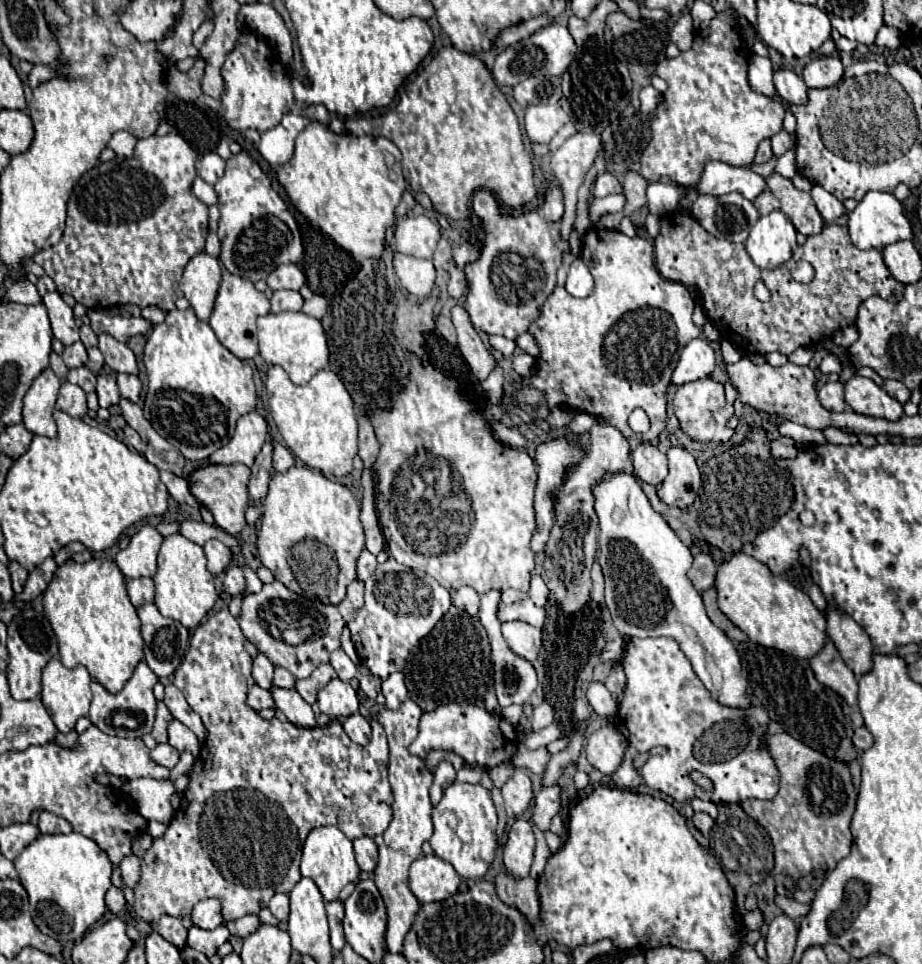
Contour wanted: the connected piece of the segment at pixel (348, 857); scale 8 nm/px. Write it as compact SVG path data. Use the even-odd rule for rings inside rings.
M316 827L310 831L310 835L304 841L300 871L304 877L310 877L318 885L326 903L336 901L338 893L348 883L356 883L358 875L360 875L360 867L358 867L356 857L354 857L352 841L346 839L346 835L338 827Z

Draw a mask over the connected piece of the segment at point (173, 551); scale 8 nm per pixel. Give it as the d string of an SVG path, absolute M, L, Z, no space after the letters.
M180 533L164 537L162 549L158 553L158 571L154 575L156 585L154 603L164 617L172 617L188 629L196 627L216 603L214 575L208 571L206 561L208 559L204 555L204 549Z

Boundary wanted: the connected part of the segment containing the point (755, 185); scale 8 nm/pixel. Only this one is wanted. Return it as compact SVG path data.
M708 161L702 169L702 177L692 187L676 187L676 205L678 199L688 195L690 191L710 193L710 195L726 195L732 191L742 193L746 199L756 199L766 189L764 177L750 171L750 167L732 167L722 161Z

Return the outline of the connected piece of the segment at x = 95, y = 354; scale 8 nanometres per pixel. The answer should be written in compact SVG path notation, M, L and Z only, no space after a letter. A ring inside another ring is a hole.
M88 349L88 363L86 363L86 367L92 371L92 373L100 373L102 371L102 365L104 365L104 357L102 357L102 353L100 353L100 349Z

